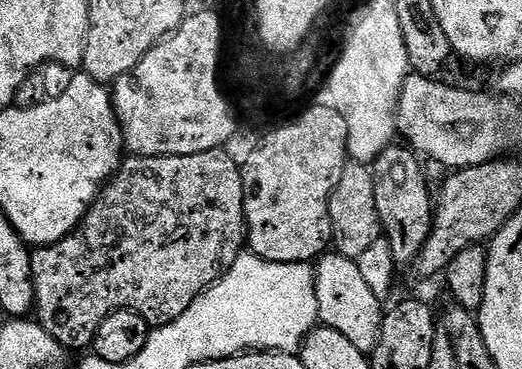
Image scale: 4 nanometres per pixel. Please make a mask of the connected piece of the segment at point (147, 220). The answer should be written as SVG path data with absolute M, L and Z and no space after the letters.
M220 148L186 157L126 156L116 173L101 186L101 192L93 200L92 207L85 212L85 217L79 224L62 241L32 250L31 275L35 287L35 320L42 325L44 331L51 335L51 338L61 344L64 350L88 350L92 346L93 336L99 331L99 323L103 323L103 319L107 319L107 315L120 309L130 309L133 313L143 315L143 319L150 327L171 323L175 319L179 319L179 315L183 315L183 311L187 311L187 307L191 307L191 303L195 303L195 299L199 299L199 295L203 295L209 290L224 273L231 271L235 259L239 259L239 255L246 248L247 234L241 165L235 158L228 157L225 152L224 148Z

